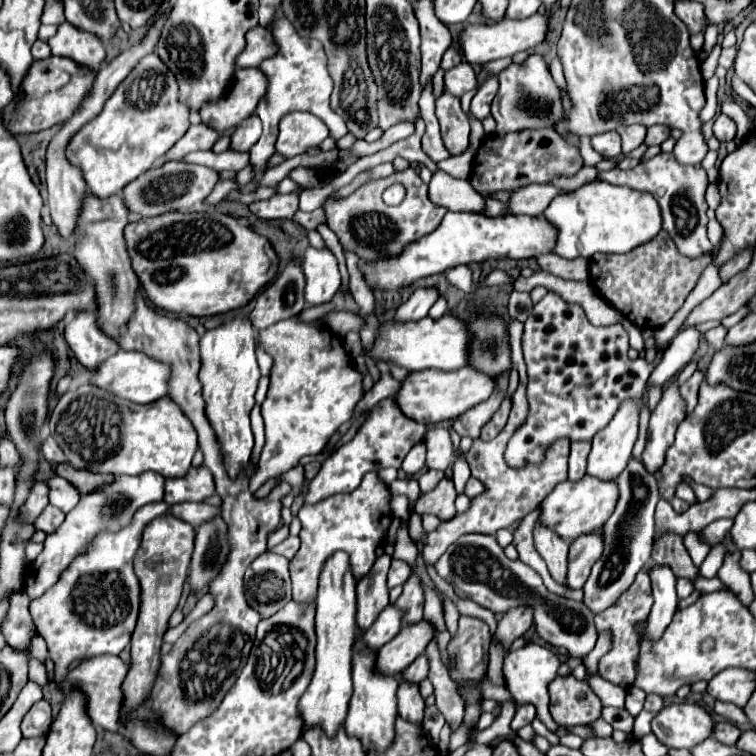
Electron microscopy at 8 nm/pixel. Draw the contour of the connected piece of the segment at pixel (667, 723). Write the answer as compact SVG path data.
M690 702L664 706L652 720L652 732L668 748L692 748L712 734L710 714Z

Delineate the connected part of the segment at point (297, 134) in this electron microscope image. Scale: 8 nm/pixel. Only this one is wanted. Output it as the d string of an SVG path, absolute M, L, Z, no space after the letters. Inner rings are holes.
M294 112L280 122L276 152L284 158L294 158L306 152L306 146L318 146L328 136L330 130L320 118L310 112Z

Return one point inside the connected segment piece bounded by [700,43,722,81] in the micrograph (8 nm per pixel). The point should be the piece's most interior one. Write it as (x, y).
(708, 67)

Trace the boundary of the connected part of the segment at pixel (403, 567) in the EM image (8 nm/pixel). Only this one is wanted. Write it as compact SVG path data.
M392 560L390 572L388 572L388 588L402 586L410 578L410 566L402 560Z

